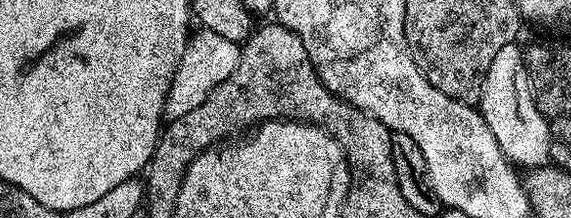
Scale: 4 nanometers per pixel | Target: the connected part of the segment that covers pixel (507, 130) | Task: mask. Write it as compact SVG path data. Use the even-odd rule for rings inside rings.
M511 42L498 51L498 56L494 56L483 82L478 87L478 109L494 140L498 140L498 148L504 157L517 167L535 168L549 161L552 137L548 131L548 122L534 97L525 51L518 47L516 42Z

